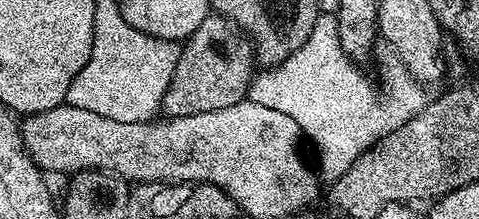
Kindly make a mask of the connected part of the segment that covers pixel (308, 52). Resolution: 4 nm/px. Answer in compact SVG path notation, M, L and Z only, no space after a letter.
M320 20L296 52L277 66L263 69L250 84L249 101L276 108L276 112L296 120L303 139L309 145L311 142L318 153L316 170L326 184L344 176L360 155L381 138L396 132L396 128L404 128L428 101L427 95L422 95L423 83L417 82L397 60L390 60L382 70L382 94L357 69L361 70L340 44L337 25Z

